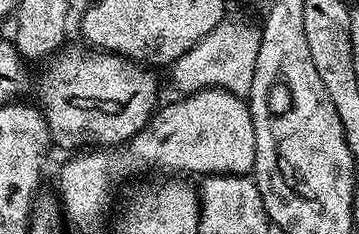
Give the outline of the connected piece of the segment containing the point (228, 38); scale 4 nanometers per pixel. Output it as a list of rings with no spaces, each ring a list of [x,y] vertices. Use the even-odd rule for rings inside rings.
[[[232,17],[225,18],[210,33],[202,37],[191,49],[171,64],[172,83],[177,92],[191,93],[201,91],[204,87],[227,85],[247,93],[252,89],[254,81],[254,65],[258,61],[258,45],[260,44],[260,27],[251,27],[248,23],[239,23]]]

